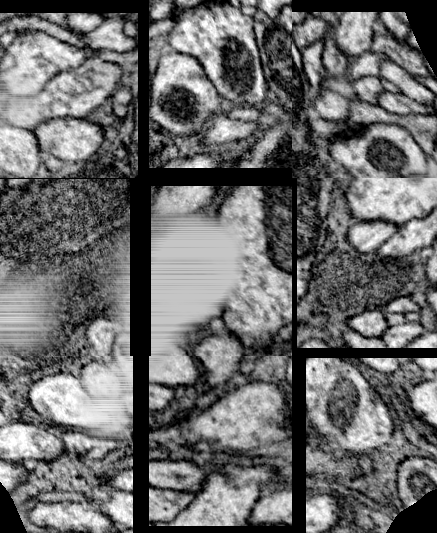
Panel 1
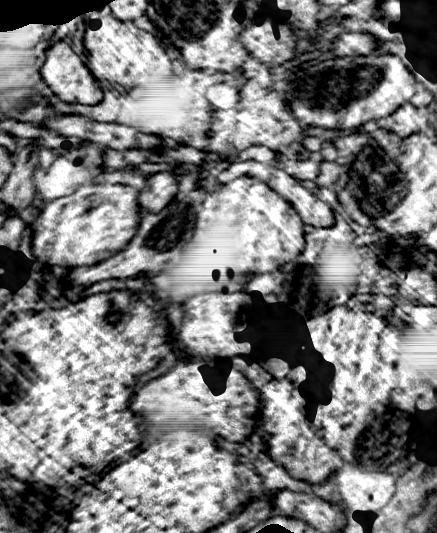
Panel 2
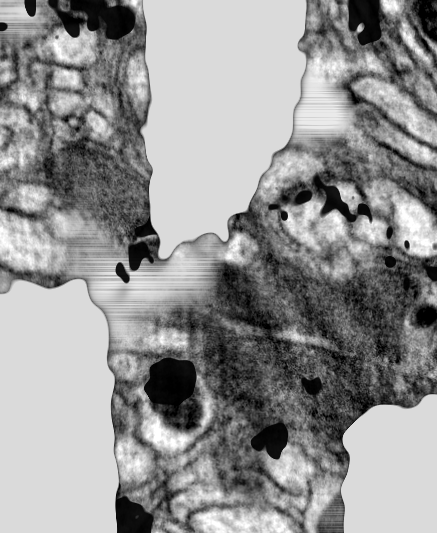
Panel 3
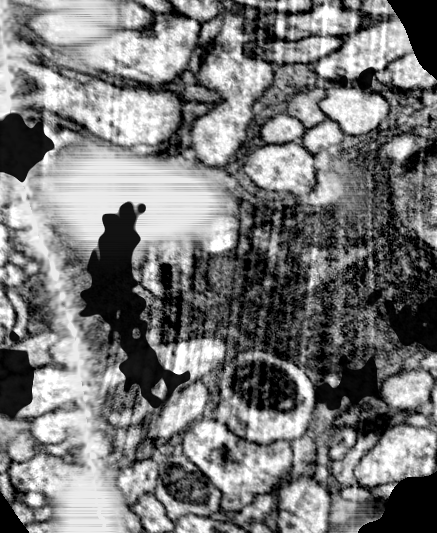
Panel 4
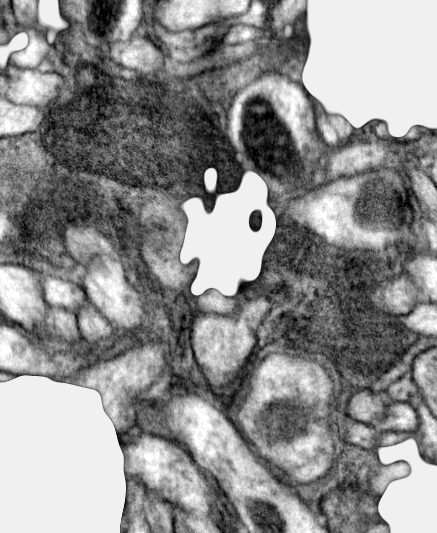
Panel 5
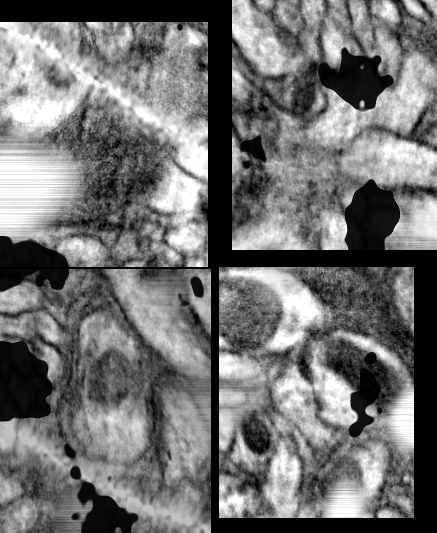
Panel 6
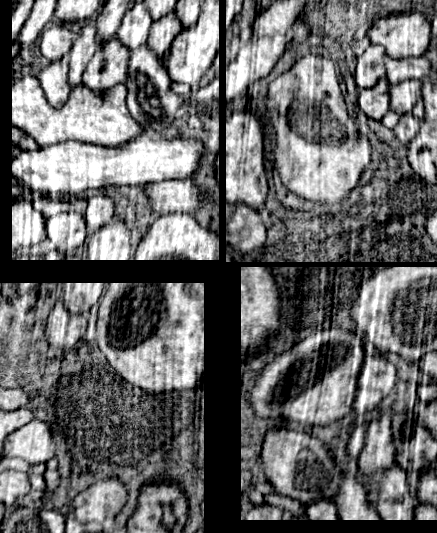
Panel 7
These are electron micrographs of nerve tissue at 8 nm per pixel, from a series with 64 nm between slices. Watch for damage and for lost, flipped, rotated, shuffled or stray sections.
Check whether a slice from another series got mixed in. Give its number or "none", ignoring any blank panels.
2

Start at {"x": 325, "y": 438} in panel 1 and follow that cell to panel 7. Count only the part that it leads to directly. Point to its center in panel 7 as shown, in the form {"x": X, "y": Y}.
{"x": 319, "y": 151}

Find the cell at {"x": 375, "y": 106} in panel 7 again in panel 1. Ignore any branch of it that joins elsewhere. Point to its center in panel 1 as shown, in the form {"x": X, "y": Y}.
{"x": 369, "y": 322}

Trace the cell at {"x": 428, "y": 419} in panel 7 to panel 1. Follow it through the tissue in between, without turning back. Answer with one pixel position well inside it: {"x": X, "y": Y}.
{"x": 309, "y": 30}

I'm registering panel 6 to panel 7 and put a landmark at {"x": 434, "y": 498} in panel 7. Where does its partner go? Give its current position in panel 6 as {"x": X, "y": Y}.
{"x": 231, "y": 512}

